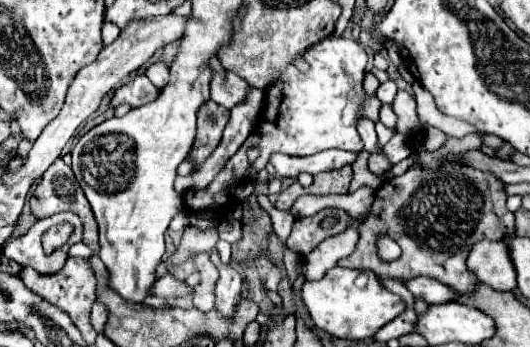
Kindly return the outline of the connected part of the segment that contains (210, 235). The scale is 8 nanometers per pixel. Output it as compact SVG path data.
M187 227L185 233L183 233L183 239L181 239L181 245L177 247L175 255L169 259L169 261L161 262L156 269L156 280L161 278L166 272L168 265L177 265L185 259L189 259L189 255L193 253L201 253L201 251L211 251L215 247L215 243L219 241L219 235L217 235L217 229L209 229L207 233L205 231L197 231L193 227Z

